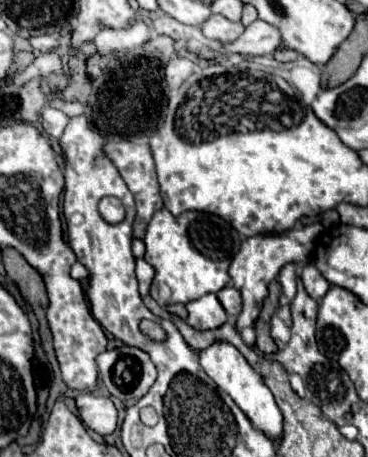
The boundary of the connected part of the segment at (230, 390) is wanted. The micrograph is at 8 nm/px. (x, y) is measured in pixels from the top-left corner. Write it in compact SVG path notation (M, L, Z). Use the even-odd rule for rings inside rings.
M215 343L209 349L199 353L201 357L201 367L205 373L239 405L239 409L249 417L253 427L267 435L271 441L281 439L283 435L283 415L273 399L273 393L269 387L263 383L261 375L247 363L247 359L229 343Z

